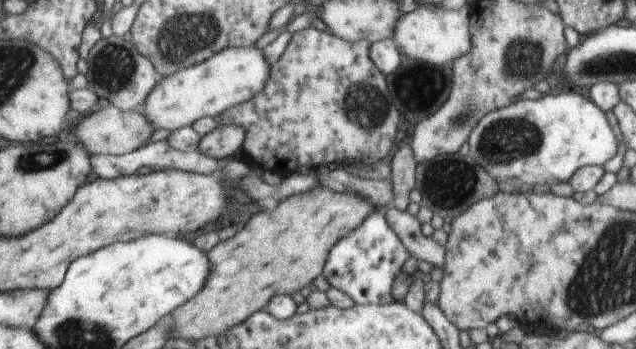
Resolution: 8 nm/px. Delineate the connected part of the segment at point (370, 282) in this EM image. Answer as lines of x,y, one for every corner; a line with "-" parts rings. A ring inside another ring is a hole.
377,210
331,248
322,274
330,287
347,294
355,304
381,305
396,301
391,296
391,286
409,257
410,253
386,222
385,211

